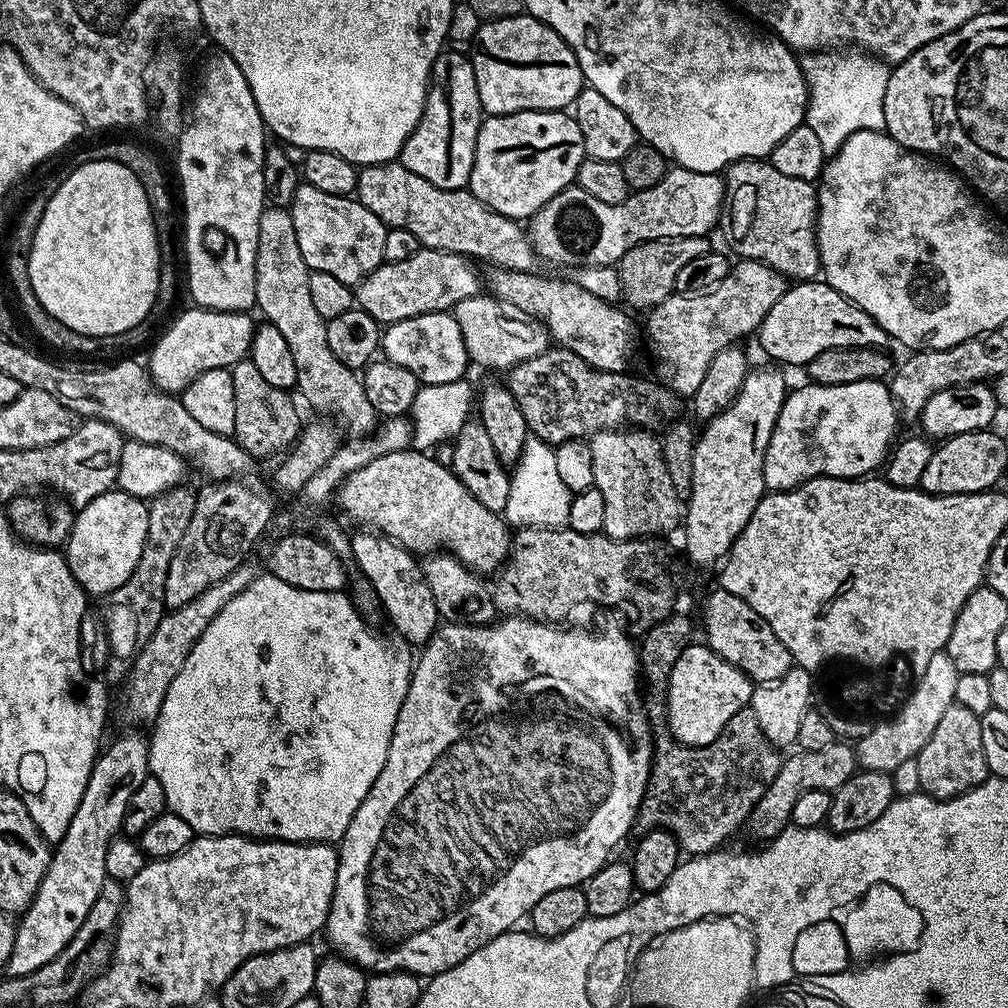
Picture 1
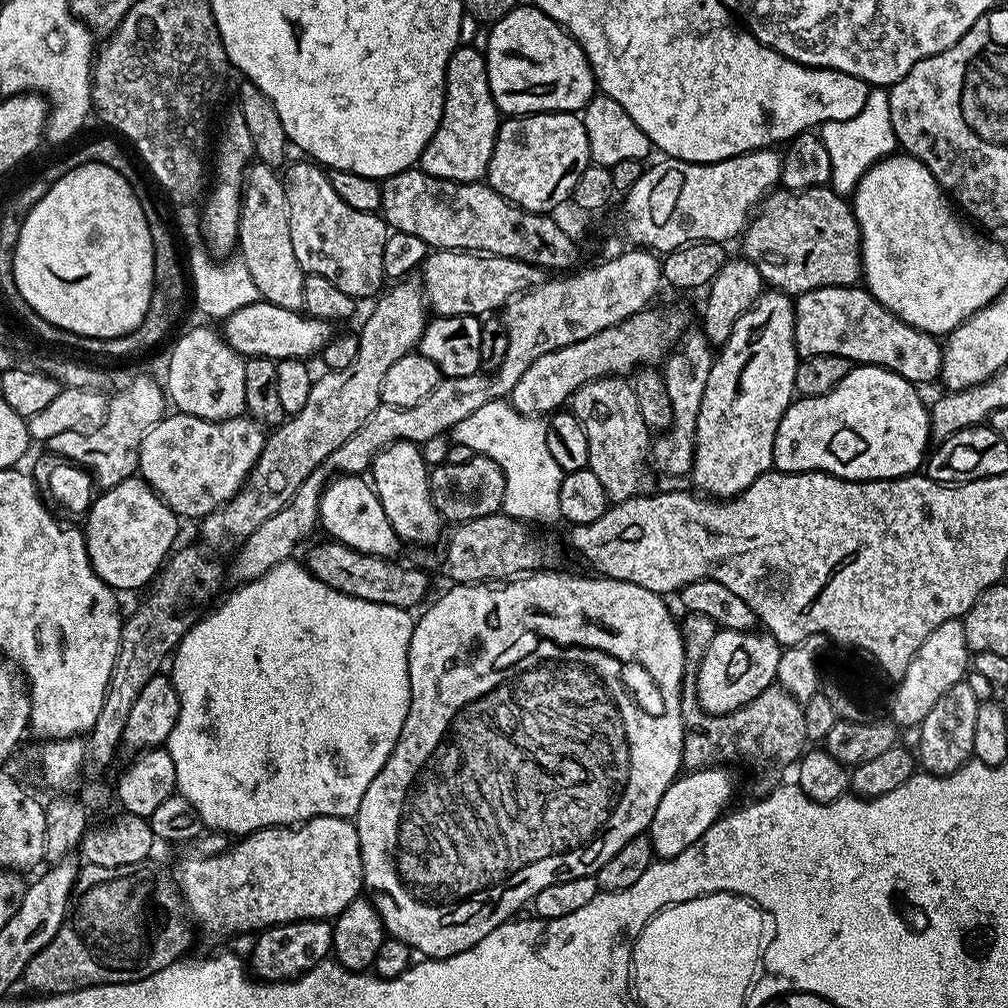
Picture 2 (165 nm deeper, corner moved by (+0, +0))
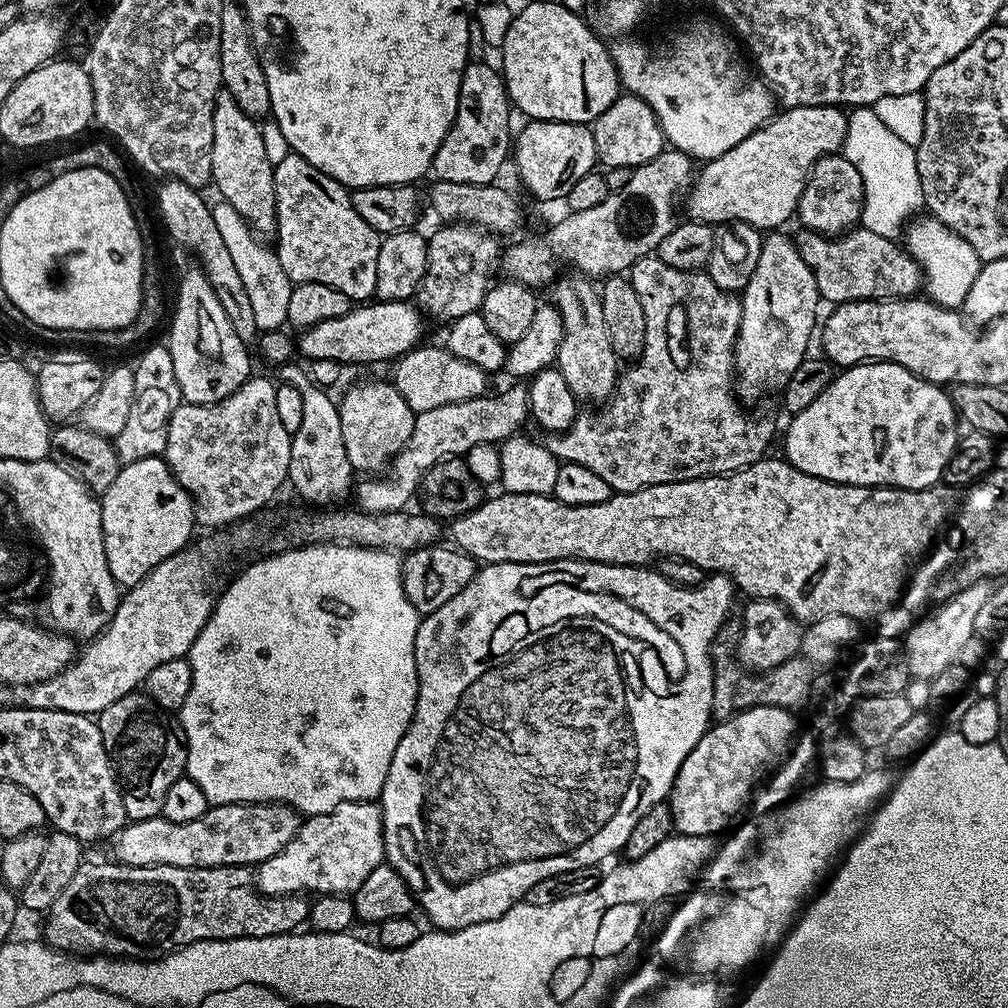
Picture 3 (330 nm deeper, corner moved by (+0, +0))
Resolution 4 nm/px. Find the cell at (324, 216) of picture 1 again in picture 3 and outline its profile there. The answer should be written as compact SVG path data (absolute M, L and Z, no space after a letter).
M285 154L275 161L274 190L276 191L276 230L274 255L276 263L282 266L285 277L293 284L302 282L322 282L322 286L334 286L342 290L353 302L368 302L376 295L378 282L378 250L381 233L374 231L366 222L362 222L358 210L354 210L349 189L339 184L334 178L322 174L306 158L295 154Z

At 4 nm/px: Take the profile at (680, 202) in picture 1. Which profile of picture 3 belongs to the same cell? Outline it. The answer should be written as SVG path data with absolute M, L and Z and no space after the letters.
M823 104L805 108L789 108L773 115L772 119L756 132L752 132L738 146L726 150L718 158L707 161L704 168L695 173L690 195L687 197L691 219L719 226L721 224L749 224L757 230L776 230L788 219L796 216L798 198L808 181L808 171L823 156L839 153L844 147L844 131L848 117L839 107Z

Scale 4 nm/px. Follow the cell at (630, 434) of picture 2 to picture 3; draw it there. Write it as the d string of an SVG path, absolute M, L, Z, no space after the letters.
M583 274L571 275L561 275L550 288L551 303L559 310L564 327L554 364L560 369L562 378L566 378L566 386L570 386L577 401L600 400L599 402L604 402L616 388L618 359L613 347L610 346L610 335L606 332L606 323L600 305L601 293L589 277Z

